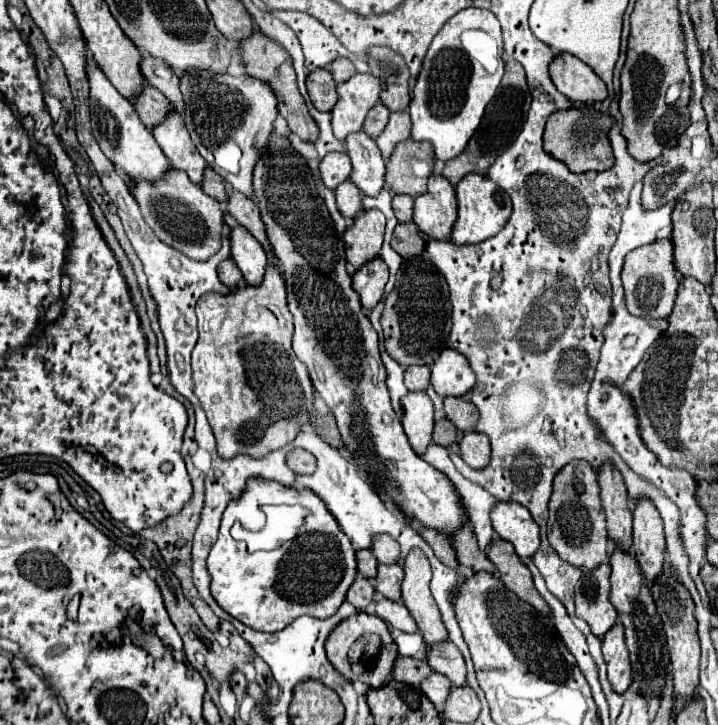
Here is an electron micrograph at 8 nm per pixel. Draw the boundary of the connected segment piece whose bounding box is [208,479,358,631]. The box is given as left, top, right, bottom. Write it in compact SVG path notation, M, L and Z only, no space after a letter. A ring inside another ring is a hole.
M248 479L246 491L242 493L240 501L254 501L258 497L264 497L264 503L298 503L312 511L310 519L302 527L302 537L296 539L292 551L256 551L248 553L246 545L240 541L234 541L230 537L230 531L226 531L226 517L220 527L218 541L212 545L208 555L208 571L212 575L212 595L218 601L218 605L228 611L232 617L242 621L244 625L256 629L256 631L280 631L288 623L292 623L300 615L310 615L318 619L326 619L338 611L338 607L344 603L346 593L356 577L356 551L352 549L352 541L340 531L340 525L336 525L332 513L328 513L324 501L316 497L312 491L296 491L286 489L284 485L276 481L264 481L264 479Z

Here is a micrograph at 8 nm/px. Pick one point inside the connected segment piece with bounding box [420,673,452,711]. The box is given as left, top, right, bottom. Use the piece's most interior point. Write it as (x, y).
(437, 687)

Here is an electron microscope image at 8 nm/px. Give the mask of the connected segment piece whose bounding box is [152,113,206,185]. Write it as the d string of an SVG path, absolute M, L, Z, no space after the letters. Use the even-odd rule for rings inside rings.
M172 113L164 123L160 123L154 131L154 137L166 157L170 159L172 167L184 171L196 185L204 179L204 159L194 149L194 143L190 141L188 129L184 127L184 121L178 113Z

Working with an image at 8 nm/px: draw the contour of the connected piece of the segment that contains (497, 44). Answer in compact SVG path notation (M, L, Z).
M468 7L456 13L434 37L424 63L418 75L418 81L412 91L410 101L410 117L412 117L412 139L414 141L430 141L434 145L434 157L440 161L448 161L460 155L480 125L486 105L496 95L500 79L504 75L502 61L502 29L498 19L488 9Z

